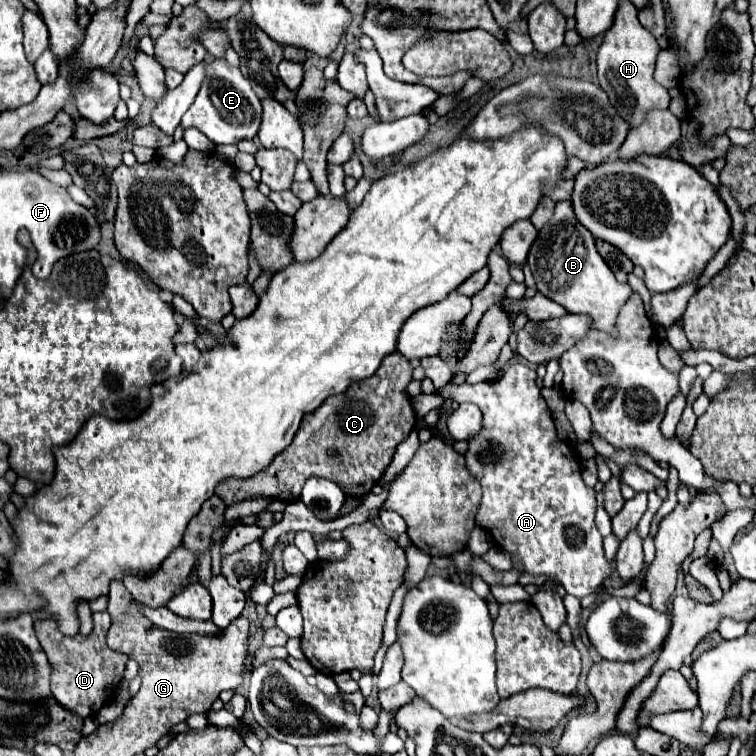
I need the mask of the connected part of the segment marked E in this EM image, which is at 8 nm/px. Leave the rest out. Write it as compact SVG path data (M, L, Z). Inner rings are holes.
M216 58L208 62L206 80L202 82L202 88L194 104L182 116L182 126L198 128L214 144L238 144L238 140L244 138L252 140L256 136L260 120L262 120L262 102L250 88L250 82L242 76L238 68L230 66L226 58Z

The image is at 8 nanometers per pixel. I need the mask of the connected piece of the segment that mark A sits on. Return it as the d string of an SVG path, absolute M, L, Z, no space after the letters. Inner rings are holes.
M516 362L516 364L512 364L512 366L504 372L504 376L502 376L500 380L496 380L496 382L480 382L480 384L474 384L474 386L470 386L470 384L454 384L454 382L452 382L452 384L448 384L448 386L444 384L444 386L438 388L436 392L444 399L451 398L458 403L474 402L474 404L480 406L480 410L482 410L482 414L484 414L484 428L482 428L480 434L476 434L476 436L468 442L470 448L468 448L468 452L466 452L468 470L470 470L472 476L482 484L482 492L484 492L480 510L478 510L478 514L476 514L476 522L478 522L484 530L490 532L490 536L494 538L494 542L496 542L502 550L506 550L506 552L510 552L510 554L520 554L520 558L522 558L524 568L526 568L528 574L554 574L554 576L560 578L560 582L562 582L562 586L564 586L564 590L566 590L568 594L572 594L572 596L576 596L576 598L584 598L584 596L592 594L600 584L604 584L604 580L610 576L610 570L612 570L612 566L610 566L610 564L606 562L606 558L604 558L602 536L600 536L600 532L596 530L596 524L594 524L596 494L594 494L592 488L588 488L588 486L582 482L582 476L580 476L580 462L578 462L576 452L574 452L566 442L562 442L562 440L556 438L556 428L554 428L554 420L552 420L550 408L548 408L546 400L542 398L540 388L536 386L534 380L536 380L536 372L534 372L532 368L528 368L528 366Z

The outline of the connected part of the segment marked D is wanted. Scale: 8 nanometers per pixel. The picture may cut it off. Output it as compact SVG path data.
M108 612L94 614L94 632L90 636L76 634L68 638L58 632L52 620L34 622L40 646L52 664L52 694L56 702L62 704L62 708L68 708L68 712L74 712L84 718L96 716L98 710L114 698L114 692L118 690L118 684L124 678L124 666L128 662L128 656L108 648L106 644L108 628L110 628Z

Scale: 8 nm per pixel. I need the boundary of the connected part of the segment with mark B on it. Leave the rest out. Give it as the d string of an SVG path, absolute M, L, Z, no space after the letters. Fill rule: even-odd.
M568 200L556 204L554 216L540 230L538 238L534 240L528 252L528 264L532 268L536 288L540 294L558 302L570 314L590 316L594 330L618 336L616 318L622 304L632 296L632 288L614 278L612 270L594 246L594 236L578 222Z

